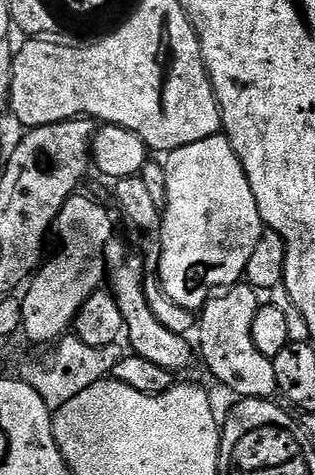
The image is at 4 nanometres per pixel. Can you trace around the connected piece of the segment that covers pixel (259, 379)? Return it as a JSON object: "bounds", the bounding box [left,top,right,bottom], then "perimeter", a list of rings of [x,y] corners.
{"bounds":[196,281,278,399],"perimeter":[[[243,281],[225,288],[206,302],[196,323],[197,346],[206,367],[238,399],[275,398],[278,391],[274,361],[264,357],[252,341],[252,321],[260,306],[259,292]]]}

